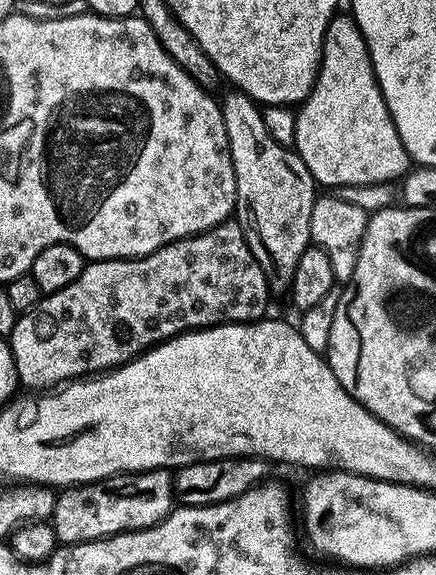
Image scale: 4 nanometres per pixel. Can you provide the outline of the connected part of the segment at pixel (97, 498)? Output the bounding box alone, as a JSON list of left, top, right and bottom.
[50,468,174,545]

